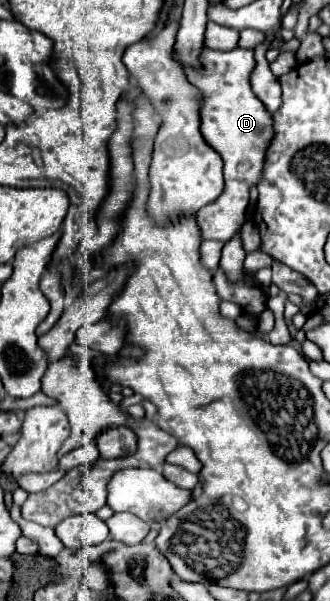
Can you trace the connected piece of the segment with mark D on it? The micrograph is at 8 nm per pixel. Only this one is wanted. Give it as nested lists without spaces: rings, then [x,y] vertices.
[[[211,48],[203,50],[203,72],[191,72],[191,68],[185,68],[187,78],[191,80],[191,84],[197,84],[197,88],[203,92],[205,100],[203,100],[203,124],[201,124],[201,132],[203,138],[207,140],[207,144],[211,148],[215,148],[223,162],[225,162],[225,192],[219,196],[219,200],[215,200],[215,204],[209,204],[205,208],[201,208],[195,218],[201,230],[203,238],[209,240],[221,240],[227,242],[227,238],[231,238],[235,234],[235,230],[241,226],[243,220],[243,208],[247,208],[249,204],[249,188],[259,184],[259,180],[263,178],[263,164],[265,164],[265,152],[275,136],[275,128],[273,128],[273,114],[265,108],[265,104],[251,92],[251,84],[249,84],[249,76],[255,68],[255,58],[253,58],[253,50],[243,50],[243,48],[235,48],[231,52],[217,52]]]

